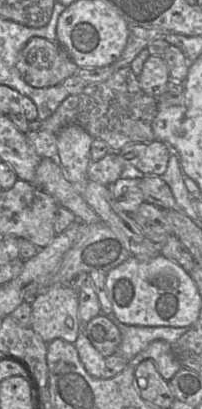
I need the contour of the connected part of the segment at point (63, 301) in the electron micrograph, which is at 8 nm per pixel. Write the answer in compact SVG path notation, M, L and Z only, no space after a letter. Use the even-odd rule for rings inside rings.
M56 286L35 296L30 301L30 327L46 343L63 339L74 343L80 334L79 301L75 289Z

